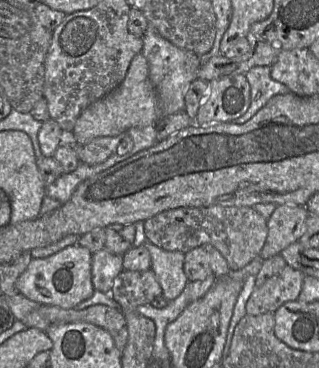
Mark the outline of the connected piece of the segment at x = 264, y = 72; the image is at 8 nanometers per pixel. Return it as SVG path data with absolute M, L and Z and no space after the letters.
M256 66L251 68L248 72L245 73L246 79L250 85L251 91L251 103L247 110L247 112L237 118L234 122L228 123L235 123L235 124L243 124L251 119L273 96L279 94L287 94L290 93L290 89L271 77L271 67L269 66Z

